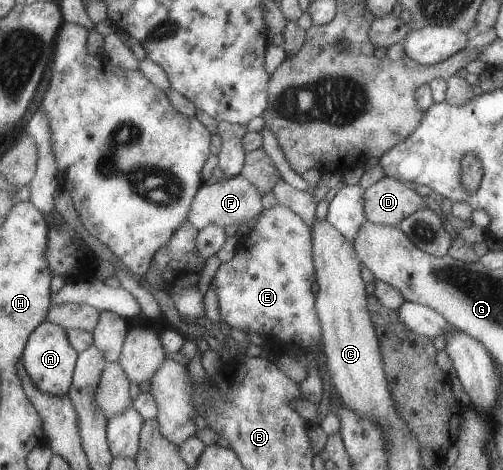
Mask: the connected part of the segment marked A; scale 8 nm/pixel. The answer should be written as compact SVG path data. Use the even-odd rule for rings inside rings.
M44 321L29 335L20 359L27 376L38 391L60 397L68 394L77 355L67 342L64 330Z

